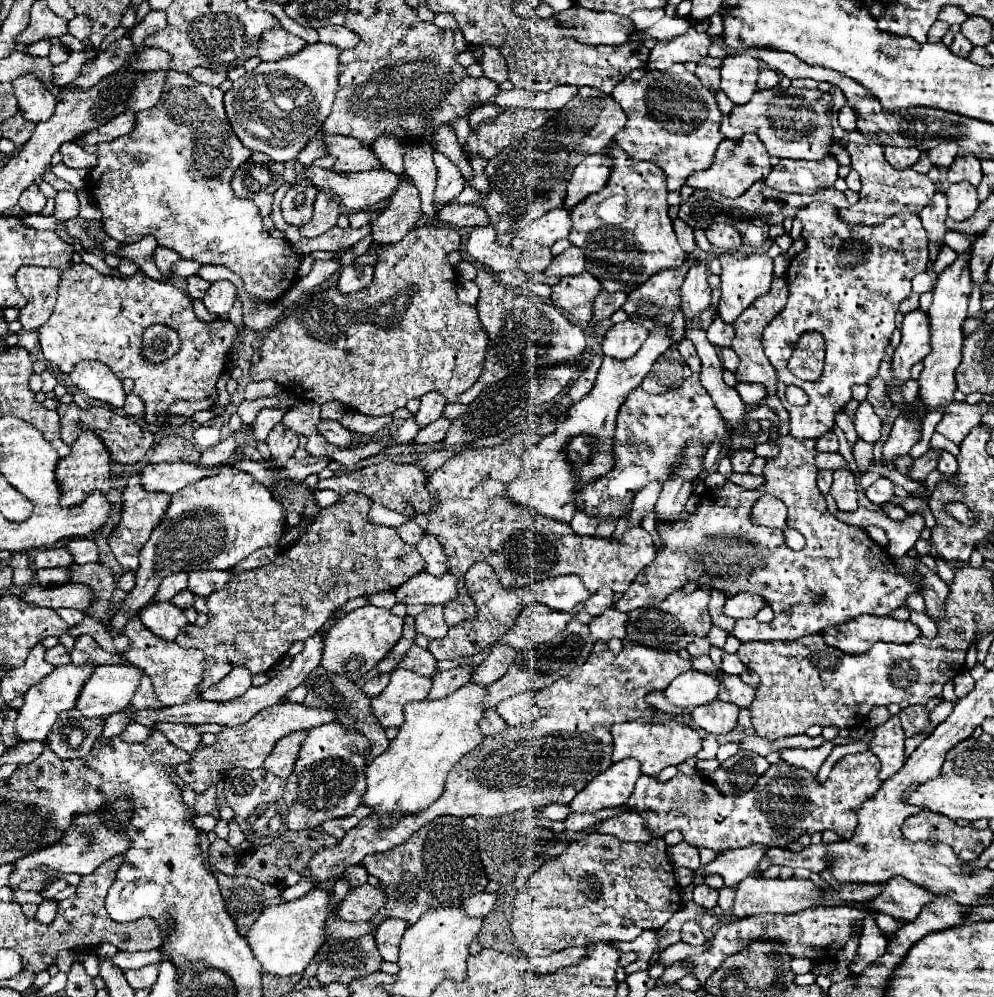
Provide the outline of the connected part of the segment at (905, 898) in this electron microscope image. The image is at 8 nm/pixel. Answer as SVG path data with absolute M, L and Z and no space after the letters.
M898 875L888 879L886 883L880 883L880 887L882 887L880 895L870 899L866 905L878 913L892 915L894 919L912 921L916 919L920 909L926 905L926 901L932 901L930 891Z

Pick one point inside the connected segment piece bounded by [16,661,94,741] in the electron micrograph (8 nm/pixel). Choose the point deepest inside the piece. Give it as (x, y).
(43, 703)

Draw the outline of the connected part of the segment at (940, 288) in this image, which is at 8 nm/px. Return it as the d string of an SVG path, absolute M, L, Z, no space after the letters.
M968 253L958 255L956 263L946 267L936 281L934 287L934 301L928 309L930 315L930 327L932 327L932 353L922 361L924 369L920 373L920 391L918 391L918 399L922 401L922 405L926 409L936 409L936 407L946 407L950 403L954 403L954 391L956 391L956 369L960 365L962 359L962 321L966 319L966 309L968 309L968 295L970 295L970 271L968 271Z

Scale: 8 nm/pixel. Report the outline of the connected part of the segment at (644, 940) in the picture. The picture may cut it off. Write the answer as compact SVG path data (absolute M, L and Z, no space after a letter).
M647 930L643 931L635 940L631 942L615 941L611 943L612 945L614 945L614 943L624 943L624 947L628 947L628 952L637 952L638 954L637 960L633 962L632 965L628 965L628 967L626 967L626 973L634 973L637 971L644 971L649 968L650 958L658 944L659 939L660 936L658 936L656 931Z

